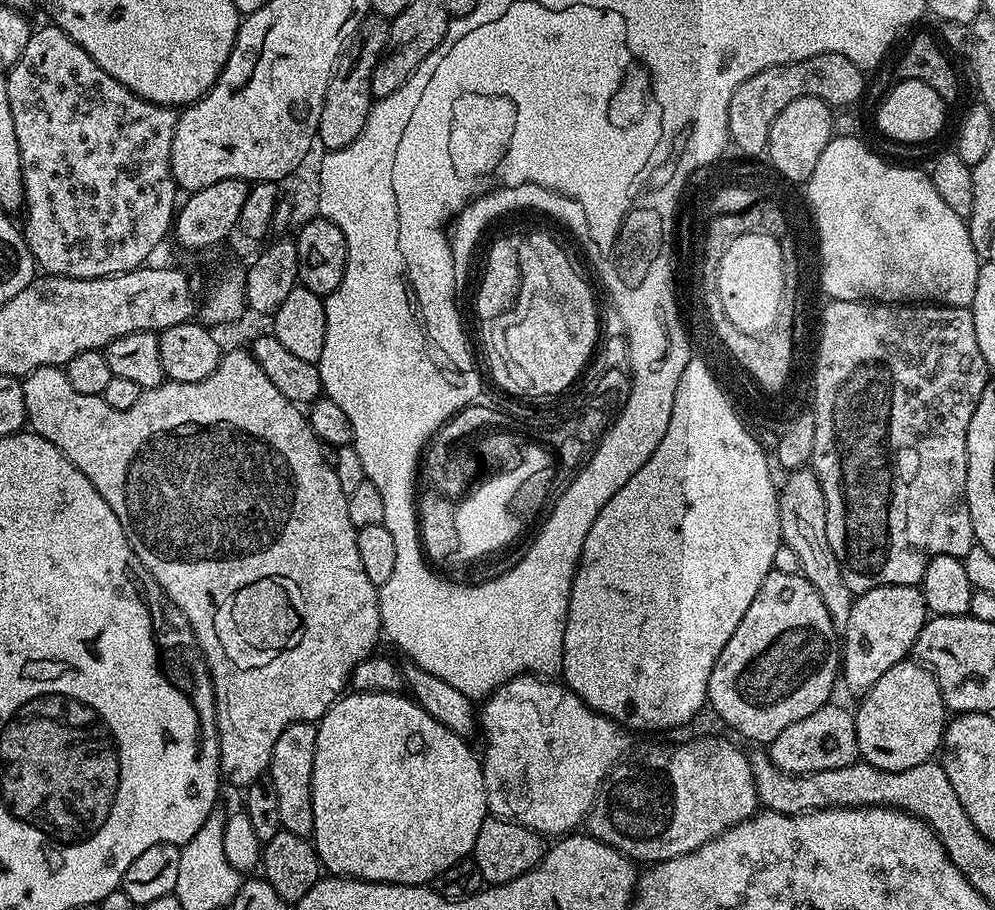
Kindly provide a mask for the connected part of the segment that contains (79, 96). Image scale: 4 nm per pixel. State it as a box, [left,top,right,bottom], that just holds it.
[7,26,178,280]

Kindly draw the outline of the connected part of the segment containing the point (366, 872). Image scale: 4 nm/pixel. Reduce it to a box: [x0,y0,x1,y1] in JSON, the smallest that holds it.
[311,691,489,885]

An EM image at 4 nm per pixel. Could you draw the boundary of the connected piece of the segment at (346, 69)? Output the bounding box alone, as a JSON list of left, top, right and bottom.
[318,15,389,149]

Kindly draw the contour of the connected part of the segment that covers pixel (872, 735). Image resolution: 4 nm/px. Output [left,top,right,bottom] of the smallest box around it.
[855,658,946,772]

